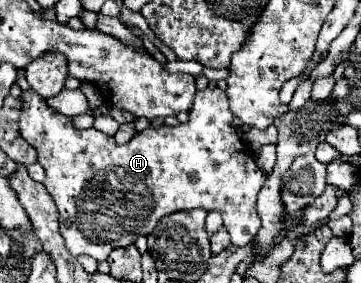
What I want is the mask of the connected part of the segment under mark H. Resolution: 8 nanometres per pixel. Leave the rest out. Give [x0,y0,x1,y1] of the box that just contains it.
[20,88,266,262]

